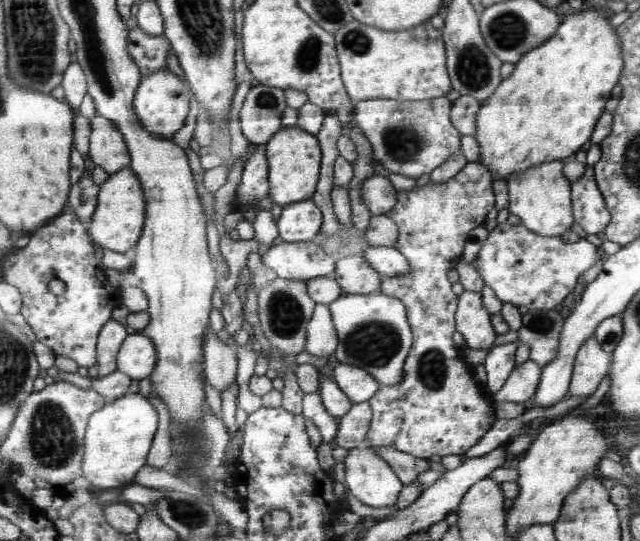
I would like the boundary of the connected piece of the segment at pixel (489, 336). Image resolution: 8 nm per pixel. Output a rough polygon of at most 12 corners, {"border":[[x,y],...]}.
{"border":[[464,291],[456,313],[464,347],[487,350],[497,334],[480,292]]}

